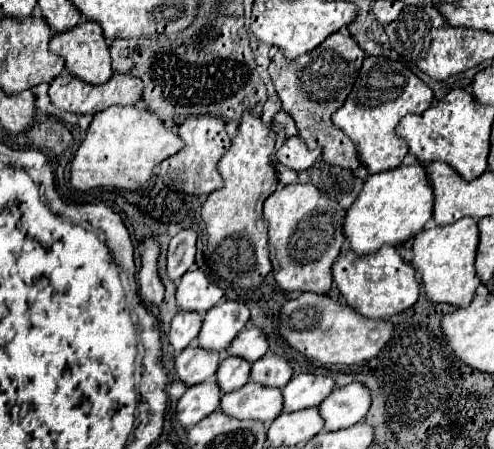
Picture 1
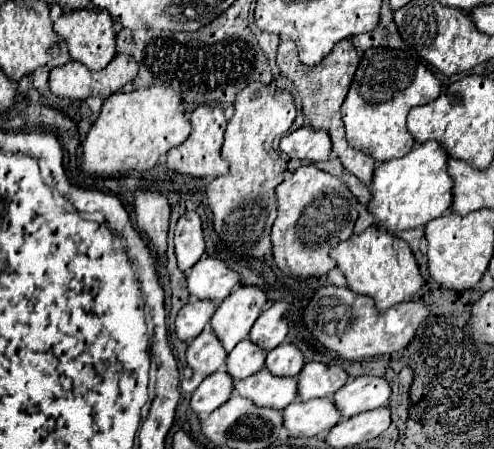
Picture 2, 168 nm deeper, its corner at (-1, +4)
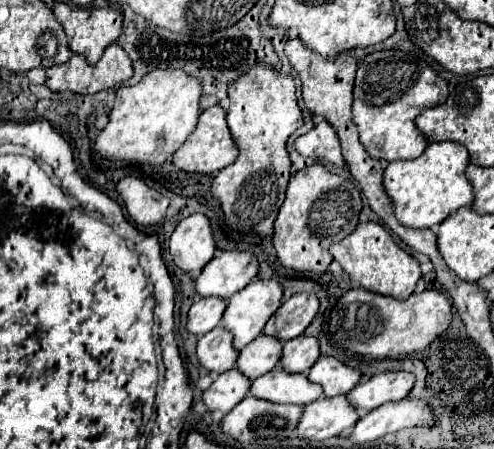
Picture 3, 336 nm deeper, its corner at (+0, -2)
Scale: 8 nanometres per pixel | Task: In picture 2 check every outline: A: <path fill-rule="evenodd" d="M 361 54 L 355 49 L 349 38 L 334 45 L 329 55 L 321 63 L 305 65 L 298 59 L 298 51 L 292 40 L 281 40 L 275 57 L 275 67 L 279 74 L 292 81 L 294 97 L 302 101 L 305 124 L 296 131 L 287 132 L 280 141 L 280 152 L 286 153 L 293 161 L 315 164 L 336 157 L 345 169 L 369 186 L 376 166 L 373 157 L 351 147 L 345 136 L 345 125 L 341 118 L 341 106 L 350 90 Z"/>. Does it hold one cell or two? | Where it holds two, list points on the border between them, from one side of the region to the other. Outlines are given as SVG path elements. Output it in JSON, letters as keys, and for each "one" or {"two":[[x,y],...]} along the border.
{"A":{"two":[[304,124],[310,126],[315,131],[322,129],[328,134],[332,156]]}}

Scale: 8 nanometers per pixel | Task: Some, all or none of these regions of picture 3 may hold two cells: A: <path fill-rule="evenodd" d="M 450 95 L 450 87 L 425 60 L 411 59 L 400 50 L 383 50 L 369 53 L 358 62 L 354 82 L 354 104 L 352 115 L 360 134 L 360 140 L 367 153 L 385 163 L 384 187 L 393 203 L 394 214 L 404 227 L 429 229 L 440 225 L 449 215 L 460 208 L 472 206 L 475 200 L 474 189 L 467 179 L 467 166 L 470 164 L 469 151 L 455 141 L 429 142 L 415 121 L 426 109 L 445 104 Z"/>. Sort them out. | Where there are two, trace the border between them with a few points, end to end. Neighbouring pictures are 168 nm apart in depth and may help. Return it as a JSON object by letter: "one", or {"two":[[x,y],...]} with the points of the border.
{"A":{"two":[[430,142],[414,158],[390,160],[385,163]]}}

